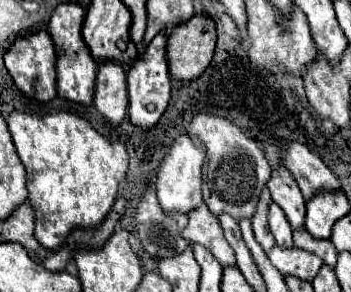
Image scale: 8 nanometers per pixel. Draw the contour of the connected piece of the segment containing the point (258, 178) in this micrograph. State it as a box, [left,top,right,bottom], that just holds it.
[188,111,272,219]

